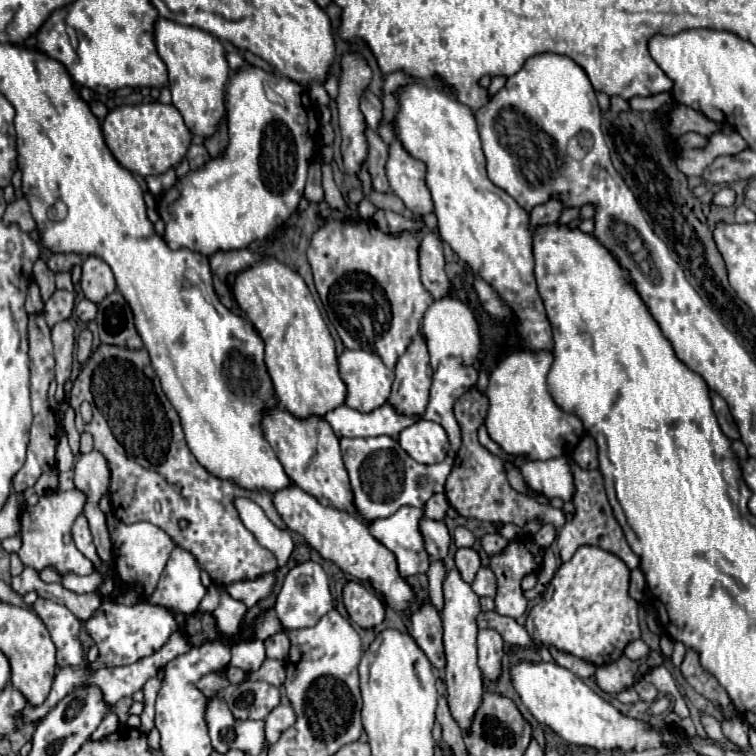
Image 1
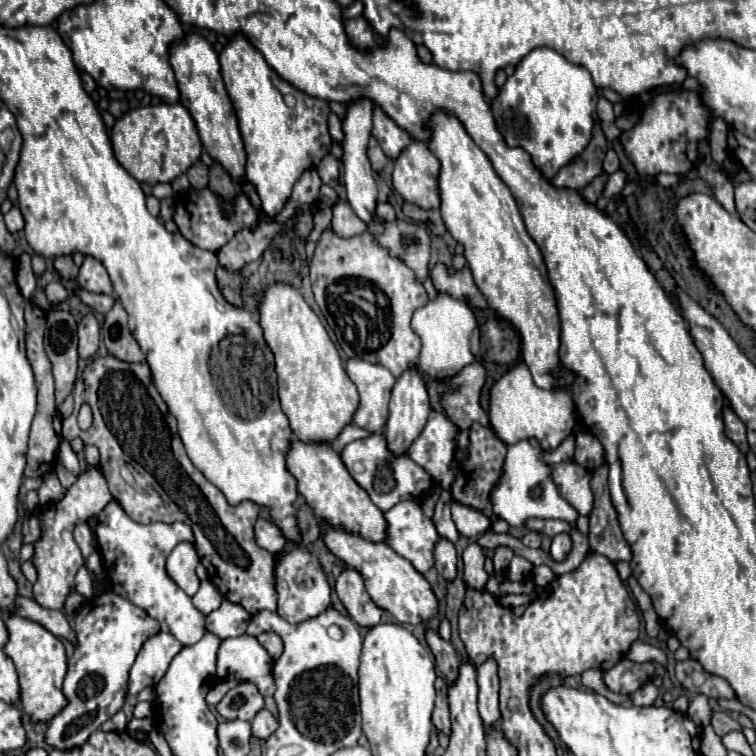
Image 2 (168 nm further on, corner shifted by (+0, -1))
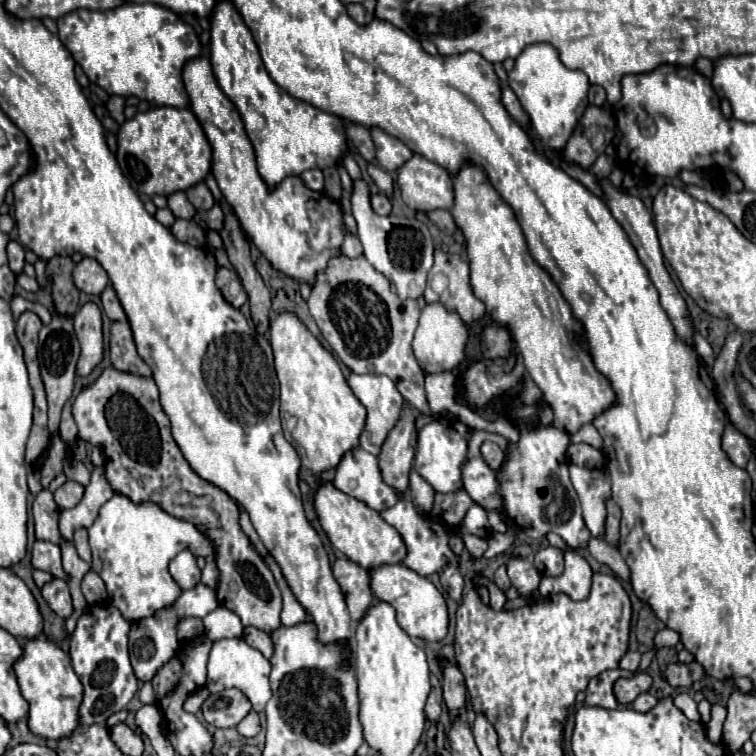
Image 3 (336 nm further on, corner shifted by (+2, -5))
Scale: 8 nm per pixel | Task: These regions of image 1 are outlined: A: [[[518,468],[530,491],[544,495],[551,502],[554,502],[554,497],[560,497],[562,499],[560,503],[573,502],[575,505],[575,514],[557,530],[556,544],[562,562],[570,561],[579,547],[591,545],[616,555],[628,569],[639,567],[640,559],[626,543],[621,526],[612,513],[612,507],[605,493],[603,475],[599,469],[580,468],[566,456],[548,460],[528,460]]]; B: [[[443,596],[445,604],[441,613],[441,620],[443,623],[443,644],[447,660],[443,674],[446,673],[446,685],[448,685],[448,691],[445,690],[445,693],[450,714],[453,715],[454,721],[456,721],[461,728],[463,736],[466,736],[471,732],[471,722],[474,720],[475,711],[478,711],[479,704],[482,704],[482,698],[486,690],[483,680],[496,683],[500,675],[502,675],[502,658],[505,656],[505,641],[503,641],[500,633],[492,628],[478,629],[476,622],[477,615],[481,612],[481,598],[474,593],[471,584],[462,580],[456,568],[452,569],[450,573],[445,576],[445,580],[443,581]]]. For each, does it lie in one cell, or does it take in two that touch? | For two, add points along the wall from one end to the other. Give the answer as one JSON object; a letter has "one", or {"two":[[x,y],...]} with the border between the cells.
{"A":{"two":[[571,460],[569,462],[570,473],[573,476],[574,483],[571,501]]},"B":{"two":[[478,629],[476,634],[476,662],[483,679]]}}

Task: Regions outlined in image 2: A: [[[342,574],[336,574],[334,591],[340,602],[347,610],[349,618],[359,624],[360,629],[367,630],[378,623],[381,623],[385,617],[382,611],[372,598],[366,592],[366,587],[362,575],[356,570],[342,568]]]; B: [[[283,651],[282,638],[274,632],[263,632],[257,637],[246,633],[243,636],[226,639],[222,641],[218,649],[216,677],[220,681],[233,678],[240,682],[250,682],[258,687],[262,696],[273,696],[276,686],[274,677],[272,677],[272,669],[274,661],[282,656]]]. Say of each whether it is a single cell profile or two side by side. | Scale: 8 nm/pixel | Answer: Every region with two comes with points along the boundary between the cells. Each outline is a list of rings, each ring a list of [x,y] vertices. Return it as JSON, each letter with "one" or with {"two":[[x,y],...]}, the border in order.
{"A":"one","B":{"two":[[257,637],[257,641],[274,660]]}}

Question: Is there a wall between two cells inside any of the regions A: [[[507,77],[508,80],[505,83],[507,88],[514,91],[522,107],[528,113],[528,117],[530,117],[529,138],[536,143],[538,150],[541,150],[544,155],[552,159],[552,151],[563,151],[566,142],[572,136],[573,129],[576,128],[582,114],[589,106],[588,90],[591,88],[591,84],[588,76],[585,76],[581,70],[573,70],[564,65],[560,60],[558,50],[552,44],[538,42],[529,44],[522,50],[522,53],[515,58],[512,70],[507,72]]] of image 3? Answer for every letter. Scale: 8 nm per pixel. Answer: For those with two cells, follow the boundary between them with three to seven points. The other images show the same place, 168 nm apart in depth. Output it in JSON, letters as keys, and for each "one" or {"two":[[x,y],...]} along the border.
{"A":"one"}

